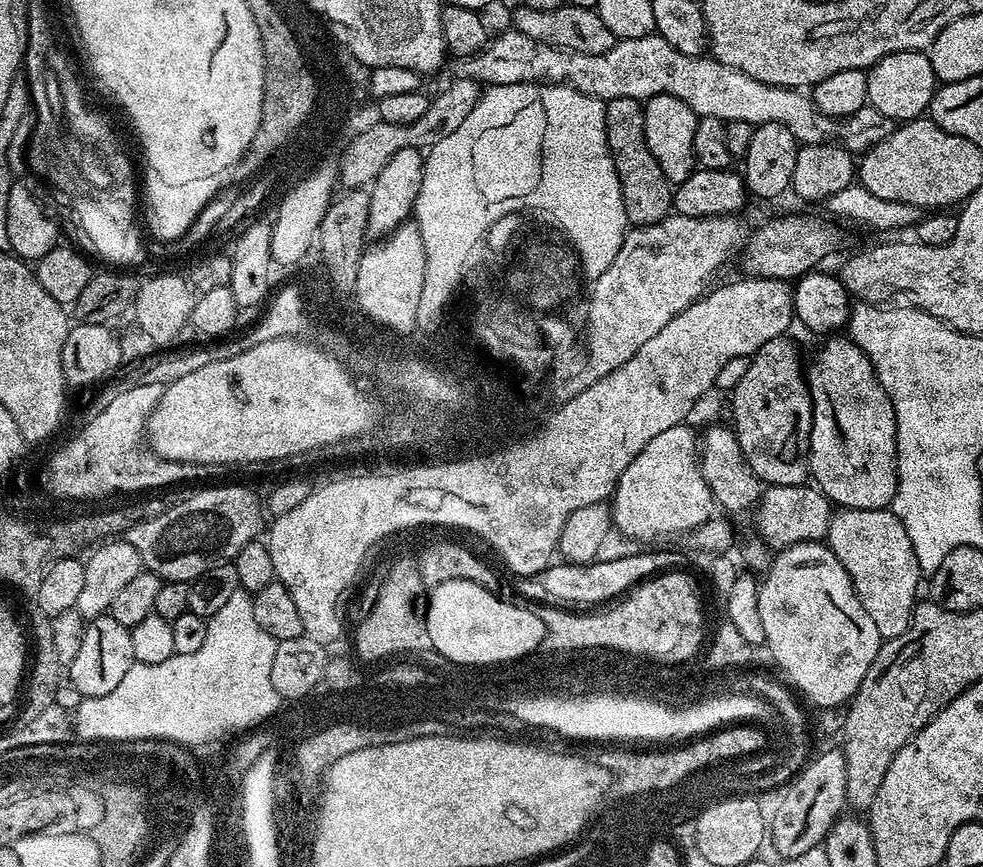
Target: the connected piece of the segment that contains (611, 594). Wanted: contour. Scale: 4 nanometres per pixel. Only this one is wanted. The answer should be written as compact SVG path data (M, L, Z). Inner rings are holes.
M640 552L637 556L620 556L617 560L600 558L590 564L553 562L535 576L534 584L537 584L541 594L549 596L548 600L552 602L559 602L564 606L574 606L572 604L600 606L605 603L603 600L615 601L637 584L659 573L670 572L680 567L680 556L676 552Z

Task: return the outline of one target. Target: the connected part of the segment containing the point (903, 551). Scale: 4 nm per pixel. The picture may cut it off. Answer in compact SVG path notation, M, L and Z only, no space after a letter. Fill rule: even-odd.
M840 508L832 513L826 543L838 562L842 562L846 574L850 574L858 602L862 602L874 626L878 626L881 638L893 640L902 634L912 621L912 609L918 603L916 587L922 579L910 534L906 534L906 526L902 526L899 518L888 508Z

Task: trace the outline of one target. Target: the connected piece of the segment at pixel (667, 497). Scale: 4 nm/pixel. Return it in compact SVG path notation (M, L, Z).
M682 423L670 426L670 430L662 430L662 434L658 434L658 438L650 438L642 454L638 454L638 458L626 466L610 500L612 523L617 533L620 531L632 540L652 540L655 536L676 536L679 532L691 534L695 528L702 526L702 522L713 519L714 501L710 486L706 486L706 478L700 469L698 436L688 427L687 423Z

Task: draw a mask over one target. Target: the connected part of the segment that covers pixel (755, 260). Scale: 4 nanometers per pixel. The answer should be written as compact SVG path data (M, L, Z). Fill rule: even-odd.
M780 216L768 221L760 229L753 231L748 237L747 244L744 245L742 261L749 277L761 280L783 280L785 282L795 282L804 276L805 273L819 269L820 264L831 252L836 252L844 244L844 232L839 223L831 219L823 218L819 220L816 216Z

